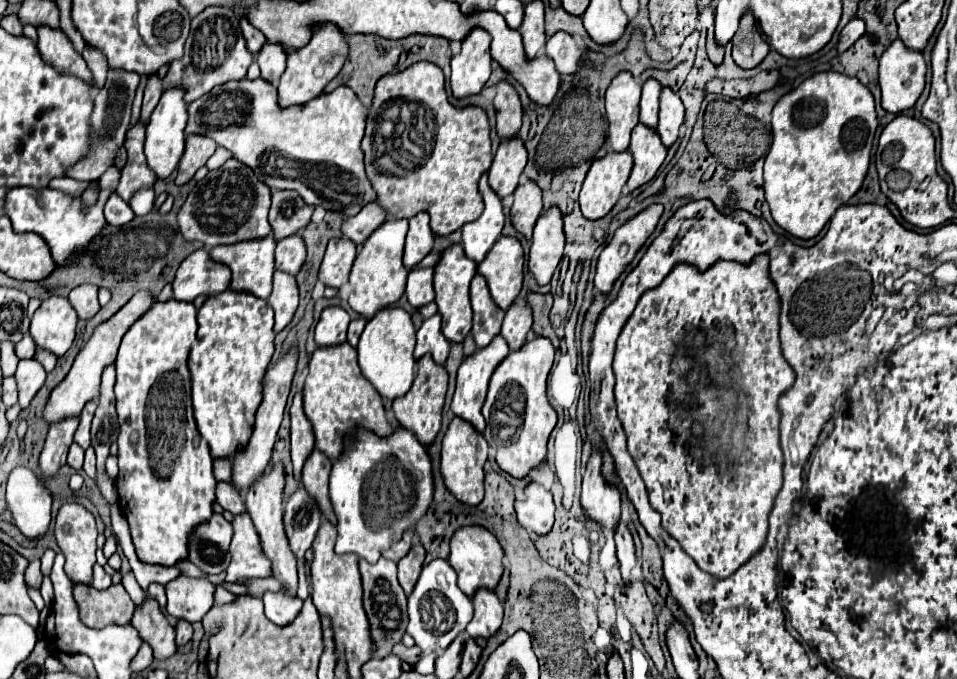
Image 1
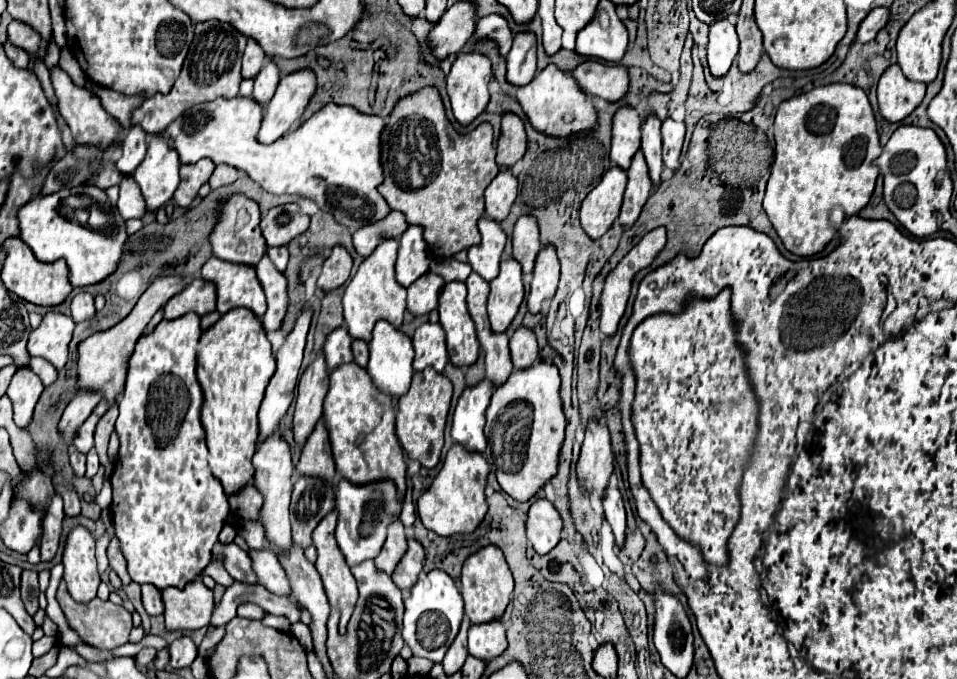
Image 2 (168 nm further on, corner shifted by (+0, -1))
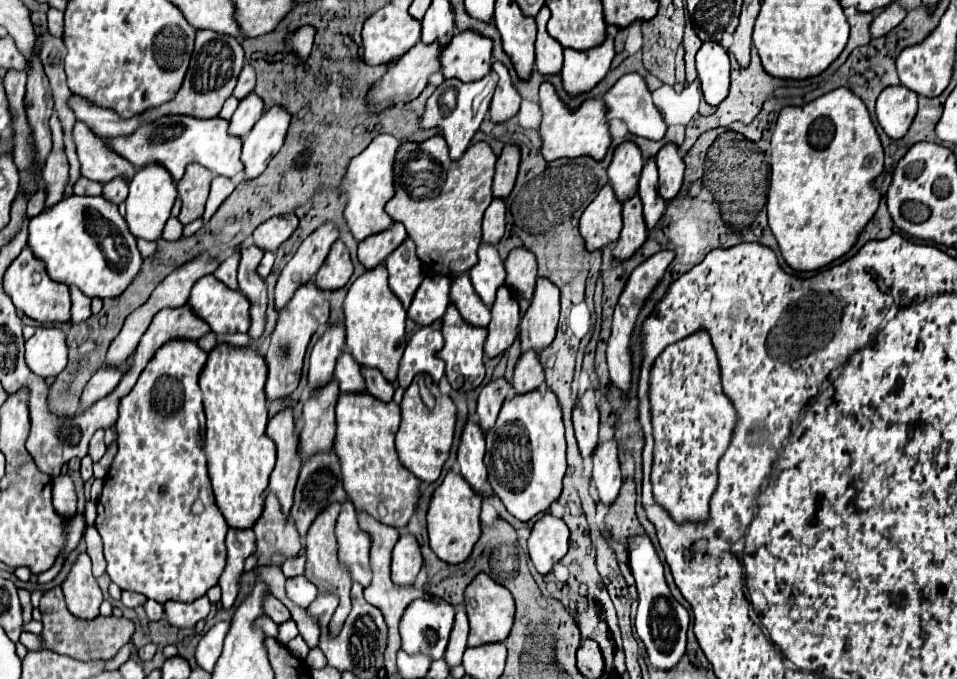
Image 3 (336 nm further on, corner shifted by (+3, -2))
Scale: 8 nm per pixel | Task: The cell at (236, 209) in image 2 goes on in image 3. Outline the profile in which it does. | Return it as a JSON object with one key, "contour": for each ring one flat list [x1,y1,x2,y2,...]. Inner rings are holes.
{"contour":[[235,252,231,258,227,258,217,268,217,274,215,274,215,278,219,282,223,282,229,290,237,290,237,262,239,262,239,258,237,258,237,252]]}

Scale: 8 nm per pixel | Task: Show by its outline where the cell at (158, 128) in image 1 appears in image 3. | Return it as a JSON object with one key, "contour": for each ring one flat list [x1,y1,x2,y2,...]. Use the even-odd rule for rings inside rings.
{"contour":[[145,166,145,170,137,170,135,178,129,184,129,196,125,202,127,204,125,222,127,222,129,232,135,238,157,242,161,238,165,222,171,216,171,208,173,208,175,198,177,198,175,182,169,178,169,174,165,170,161,170,161,166]]}

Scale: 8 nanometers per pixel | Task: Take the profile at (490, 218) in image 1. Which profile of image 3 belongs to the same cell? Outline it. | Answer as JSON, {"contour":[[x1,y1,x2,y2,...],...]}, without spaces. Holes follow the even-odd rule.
{"contour":[[481,244,479,262,471,268,469,276,479,298,485,302,485,306,491,308,495,302,495,294,505,284,505,276,507,276,503,268,503,260,499,258,499,252,495,246]]}

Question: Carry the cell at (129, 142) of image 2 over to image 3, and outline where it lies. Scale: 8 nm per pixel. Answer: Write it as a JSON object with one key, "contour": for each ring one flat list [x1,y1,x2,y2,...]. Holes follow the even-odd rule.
{"contour":[[115,178,113,182,109,182,109,184,105,184,103,186,103,198,105,200,109,200,109,202,113,202,113,204,121,204,121,202,125,202,125,198,127,198,127,182,125,182,125,178]]}

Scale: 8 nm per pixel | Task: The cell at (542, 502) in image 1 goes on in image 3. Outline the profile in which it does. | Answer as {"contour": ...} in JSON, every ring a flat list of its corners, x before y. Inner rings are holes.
{"contour":[[545,514,529,536,529,556,539,574,549,574,569,550,569,528,563,520]]}

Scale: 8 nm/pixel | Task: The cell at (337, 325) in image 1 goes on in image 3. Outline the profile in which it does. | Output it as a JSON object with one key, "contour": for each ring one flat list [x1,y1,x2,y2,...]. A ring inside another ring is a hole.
{"contour":[[345,352,335,366,335,378,339,380,339,388,343,394,359,394,365,392,365,378,361,374,361,366,353,362,353,356]]}

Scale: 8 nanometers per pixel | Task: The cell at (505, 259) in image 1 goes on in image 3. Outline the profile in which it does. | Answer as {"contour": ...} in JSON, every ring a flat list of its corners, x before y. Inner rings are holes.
{"contour":[[503,286,497,292,497,300,493,304,493,318,489,324,489,336,485,342,485,354,489,358,501,356,503,352,507,352,511,348,511,344,515,342,515,338,519,336,519,304,513,298,511,290,507,286]]}

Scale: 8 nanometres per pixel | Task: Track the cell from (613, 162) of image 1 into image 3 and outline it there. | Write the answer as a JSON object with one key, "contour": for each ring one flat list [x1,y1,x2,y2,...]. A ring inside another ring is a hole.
{"contour":[[607,184,597,194,597,198,585,208,579,222,579,232,585,240,587,250,593,252,615,244,621,228,621,204,615,198,611,186]]}

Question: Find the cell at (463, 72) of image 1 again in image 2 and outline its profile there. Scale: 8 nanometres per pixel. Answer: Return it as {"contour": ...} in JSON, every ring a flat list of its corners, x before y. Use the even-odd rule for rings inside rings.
{"contour":[[462,53,448,73,448,97,460,123,470,123,486,109,488,85,494,79,490,61,482,53]]}

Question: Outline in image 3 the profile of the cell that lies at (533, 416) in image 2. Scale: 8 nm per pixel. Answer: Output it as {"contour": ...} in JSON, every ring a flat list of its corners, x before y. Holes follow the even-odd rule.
{"contour":[[541,388,537,390,537,394,521,394,511,400,505,400,493,430,489,430,485,438,487,438,485,464,489,470,489,484,493,486,495,496,505,504,507,512,513,514,521,522,529,522,537,514,549,510,549,506,561,494,561,480,567,468,565,464,565,426,563,426,563,414,561,414,557,396,551,390]]}

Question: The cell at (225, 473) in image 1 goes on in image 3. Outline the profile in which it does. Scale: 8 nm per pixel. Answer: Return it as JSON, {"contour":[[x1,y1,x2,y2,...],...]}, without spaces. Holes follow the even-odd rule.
{"contour":[[273,492,265,497,265,510,259,518,259,522,253,526,253,532,257,536,257,550,259,562,265,564,273,554,285,554,285,558,295,558,301,542,295,528,295,522,291,516,285,516,281,512,281,504]]}

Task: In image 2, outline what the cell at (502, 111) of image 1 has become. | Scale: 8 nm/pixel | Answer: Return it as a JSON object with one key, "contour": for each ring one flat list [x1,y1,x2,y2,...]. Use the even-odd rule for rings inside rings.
{"contour":[[502,113,502,131,496,143,496,163,500,167,512,167,526,151,526,131,518,115]]}

